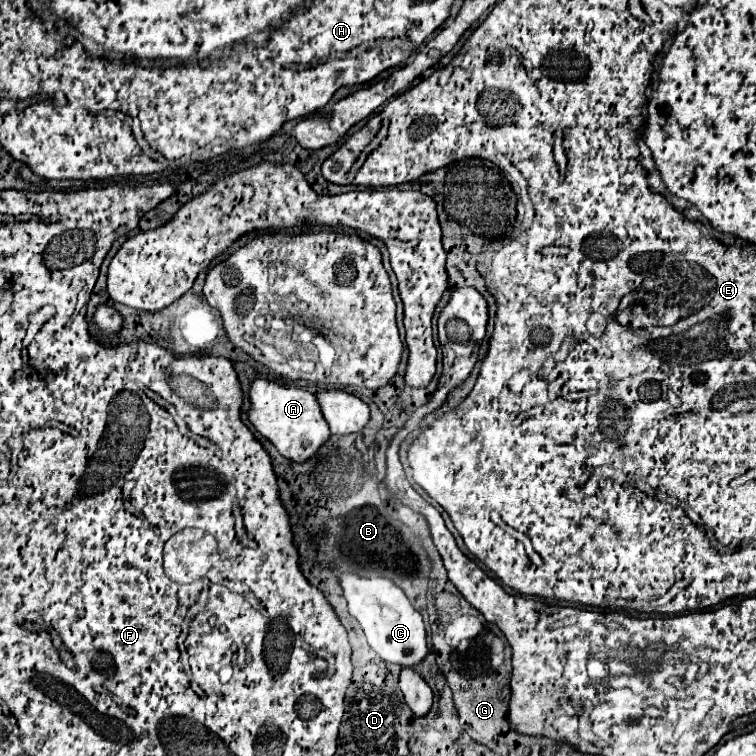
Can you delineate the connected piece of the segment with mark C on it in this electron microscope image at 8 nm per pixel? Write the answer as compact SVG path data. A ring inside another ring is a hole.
M336 566L332 570L338 576L342 594L348 602L348 612L358 620L362 626L366 640L370 648L384 660L392 664L402 664L402 666L414 666L424 656L428 654L426 646L426 630L420 612L410 604L402 588L398 588L392 580L384 576L372 576L372 578L362 578L358 574L350 572L338 572Z

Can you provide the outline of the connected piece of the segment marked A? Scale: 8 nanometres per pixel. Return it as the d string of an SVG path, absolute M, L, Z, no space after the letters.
M254 378L250 382L248 396L248 420L266 440L276 446L282 456L294 462L304 462L308 460L308 456L314 456L320 450L320 444L324 444L324 440L328 440L328 424L324 422L320 406L316 406L316 398L312 392L300 386L280 386L266 378Z

